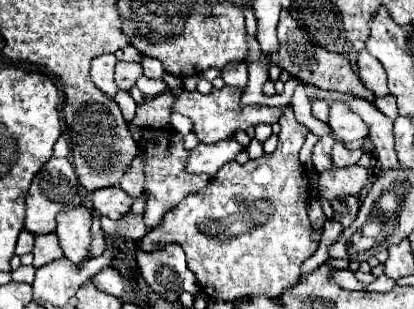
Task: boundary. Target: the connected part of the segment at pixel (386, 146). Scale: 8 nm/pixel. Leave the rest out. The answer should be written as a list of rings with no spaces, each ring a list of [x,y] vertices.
[[[304,85],[306,87],[306,95],[310,99],[320,99],[328,105],[332,103],[344,103],[350,107],[350,111],[358,113],[362,117],[362,121],[368,125],[370,133],[368,139],[374,143],[376,147],[376,155],[380,161],[380,169],[382,171],[390,171],[390,169],[398,169],[398,159],[396,159],[396,151],[394,151],[394,133],[392,133],[392,121],[368,99],[360,99],[354,95],[342,95],[338,91],[320,91],[320,87],[312,87],[312,85]]]

